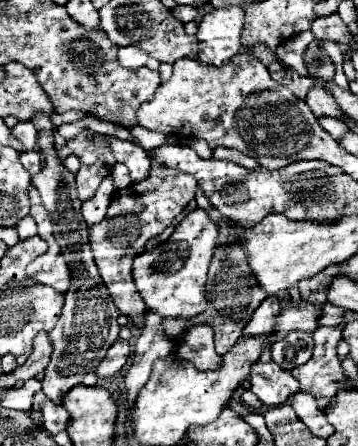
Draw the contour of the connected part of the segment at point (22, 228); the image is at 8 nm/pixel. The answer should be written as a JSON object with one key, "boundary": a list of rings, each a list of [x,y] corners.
{"boundary":[[[26,216],[20,224],[18,224],[18,234],[20,234],[20,240],[24,238],[30,238],[30,236],[37,235],[37,225],[30,216]]]}

